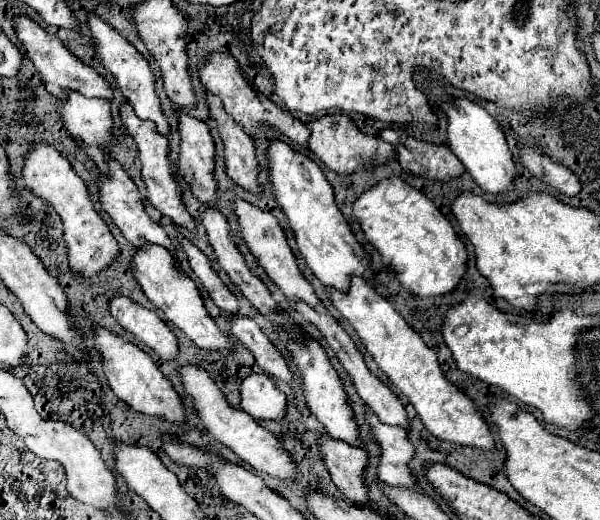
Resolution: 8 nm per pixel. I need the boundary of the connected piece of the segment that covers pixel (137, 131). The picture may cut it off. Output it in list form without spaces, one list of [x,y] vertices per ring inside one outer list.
[[[124,103],[122,105],[122,121],[128,129],[128,133],[134,137],[136,145],[138,145],[138,151],[140,151],[140,161],[142,161],[142,179],[148,187],[148,201],[166,217],[170,217],[176,225],[180,227],[186,227],[190,233],[196,233],[196,223],[194,223],[194,217],[186,211],[184,203],[182,203],[182,189],[178,187],[178,183],[174,181],[174,175],[172,175],[172,165],[168,161],[168,153],[170,153],[170,147],[168,147],[168,139],[158,135],[154,123],[148,123],[148,121],[142,121],[138,119],[138,115],[132,111],[130,103]]]

